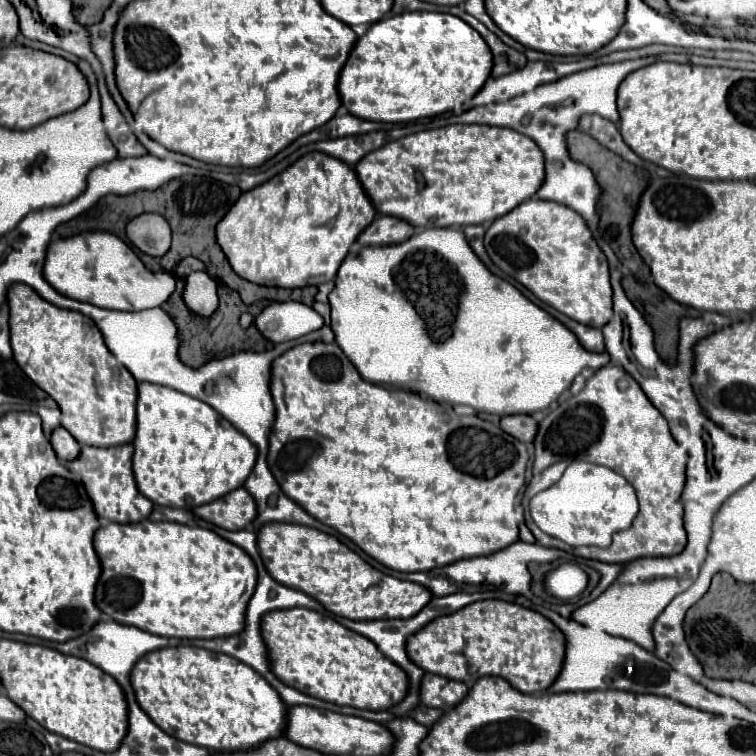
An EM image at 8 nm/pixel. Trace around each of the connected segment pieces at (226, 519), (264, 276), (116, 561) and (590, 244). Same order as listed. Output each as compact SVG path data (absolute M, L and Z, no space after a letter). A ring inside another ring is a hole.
M239 487L225 497L219 497L217 501L193 509L193 513L199 519L205 519L221 529L237 531L245 529L253 521L253 517L257 517L257 505L253 497L243 487Z
M313 151L297 159L279 175L245 191L217 223L217 243L221 245L233 271L251 283L267 287L307 287L335 279L341 261L359 233L375 219L375 209L363 193L355 173L343 161Z
M151 519L125 525L109 523L95 531L93 547L101 561L95 603L113 621L139 627L153 635L179 639L213 639L243 631L245 609L257 585L257 569L247 553L221 539L217 533L201 527Z
M531 197L517 205L511 213L505 217L499 217L491 223L491 227L485 233L485 249L491 257L491 261L507 275L517 279L523 287L527 287L537 299L543 303L555 307L569 319L589 325L589 327L603 327L611 315L611 283L609 283L609 267L605 261L603 251L597 247L597 243L591 237L591 231L587 229L583 217L579 213L573 213L573 209L565 209L563 205L557 205L553 201L541 201L537 197Z

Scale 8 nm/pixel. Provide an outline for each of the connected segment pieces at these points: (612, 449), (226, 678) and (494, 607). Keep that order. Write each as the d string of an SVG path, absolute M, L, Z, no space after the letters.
M601 367L587 379L577 395L565 399L555 411L539 421L535 461L531 467L533 475L521 499L523 509L527 509L533 495L555 485L571 461L589 461L617 471L635 487L639 499L639 513L633 525L625 531L617 531L609 547L575 547L573 555L603 563L629 563L637 557L677 555L683 551L687 535L683 529L681 491L685 485L687 451L677 445L665 417L661 417L641 393L637 381L621 367Z
M179 645L143 655L131 669L139 707L165 733L213 751L245 751L285 731L285 703L249 665L217 651Z
M485 599L421 627L407 639L407 655L423 671L447 679L471 685L479 677L497 675L521 693L533 693L545 691L557 679L565 657L565 637L537 611L499 599Z

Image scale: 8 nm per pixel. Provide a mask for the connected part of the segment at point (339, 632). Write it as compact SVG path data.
M281 609L281 611L269 611L261 619L261 635L267 645L269 653L269 667L273 675L277 675L279 681L285 685L307 693L311 697L335 703L335 705L351 705L357 709L371 709L371 711L383 711L407 693L407 677L405 671L393 661L389 661L383 653L377 653L377 647L367 639L361 637L359 633L345 629L339 625L335 619L311 611L311 609Z

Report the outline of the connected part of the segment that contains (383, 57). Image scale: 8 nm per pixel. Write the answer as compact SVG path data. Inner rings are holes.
M413 11L381 19L373 23L363 37L357 39L345 67L339 73L337 91L341 105L347 107L353 117L383 123L405 123L449 111L455 105L465 103L487 81L491 67L493 57L489 47L481 35L475 33L475 29L465 25L465 21L445 13Z

